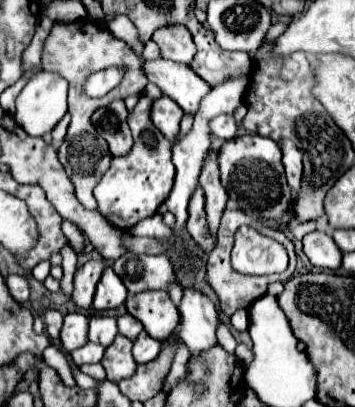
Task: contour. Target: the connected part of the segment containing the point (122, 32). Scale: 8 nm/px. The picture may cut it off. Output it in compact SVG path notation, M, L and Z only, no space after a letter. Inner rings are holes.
M115 17L115 19L111 19L111 21L105 21L107 23L107 29L117 37L117 39L121 39L121 41L125 41L131 49L133 49L133 53L137 53L137 55L141 55L141 51L143 51L143 43L139 41L139 37L137 37L137 27L129 21L129 17Z

